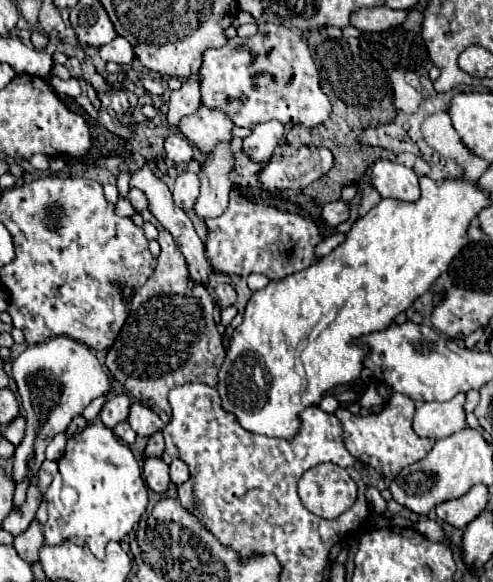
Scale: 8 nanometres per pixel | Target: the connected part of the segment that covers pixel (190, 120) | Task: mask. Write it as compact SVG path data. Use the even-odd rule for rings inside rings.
M200 107L194 115L180 121L180 133L204 155L210 155L216 143L230 141L232 129L232 121L222 111L212 111L208 107Z

